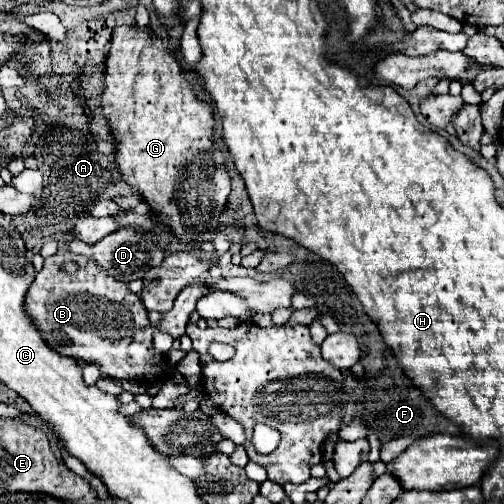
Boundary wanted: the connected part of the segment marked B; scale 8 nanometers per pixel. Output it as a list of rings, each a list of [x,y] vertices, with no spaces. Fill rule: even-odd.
[[[60,240],[58,244],[60,244],[58,254],[44,260],[44,268],[36,274],[34,282],[30,284],[24,304],[24,308],[28,308],[28,316],[36,320],[36,328],[40,328],[44,342],[54,352],[60,352],[60,356],[72,356],[76,362],[98,364],[104,374],[120,380],[138,380],[140,384],[146,386],[168,380],[174,368],[152,346],[152,326],[144,310],[144,304],[140,302],[140,296],[132,294],[124,282],[118,282],[110,278],[106,272],[102,272],[92,260],[78,254],[68,254],[66,252],[68,242]],[[68,260],[78,264],[78,270],[74,274],[68,274],[64,270],[64,262]]]

